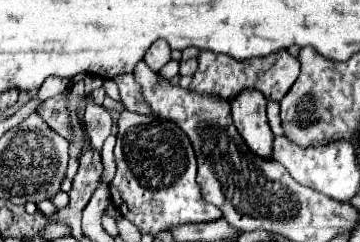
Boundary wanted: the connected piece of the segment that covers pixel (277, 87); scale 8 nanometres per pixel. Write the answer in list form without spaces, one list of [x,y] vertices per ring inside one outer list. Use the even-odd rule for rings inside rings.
[[[201,51],[199,69],[195,71],[193,83],[189,85],[189,89],[197,91],[197,93],[215,93],[215,95],[231,101],[241,89],[253,87],[253,89],[259,89],[267,99],[281,101],[281,97],[291,89],[297,75],[299,75],[299,61],[293,55],[289,55],[287,51],[277,51],[277,53],[271,53],[269,57],[255,57],[249,61],[249,67],[247,67],[247,61],[237,61],[237,59],[225,57],[221,53]]]

